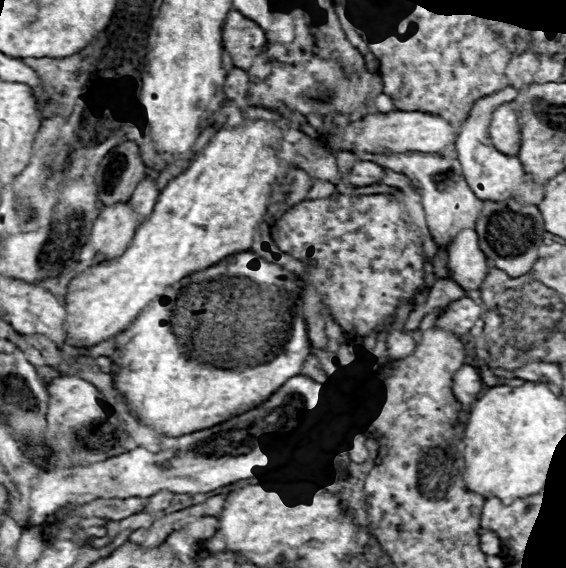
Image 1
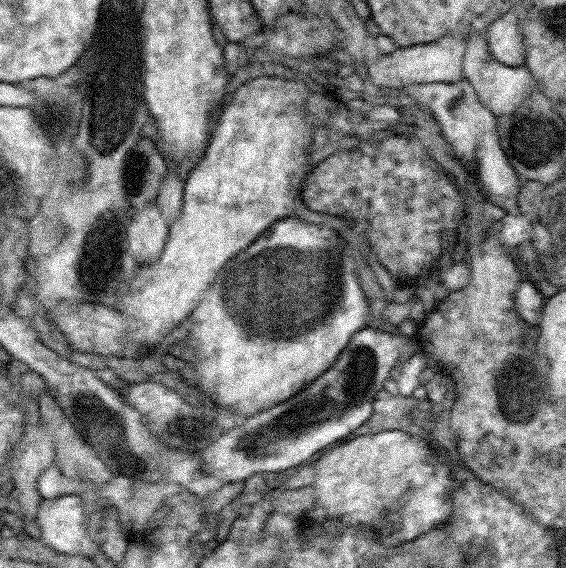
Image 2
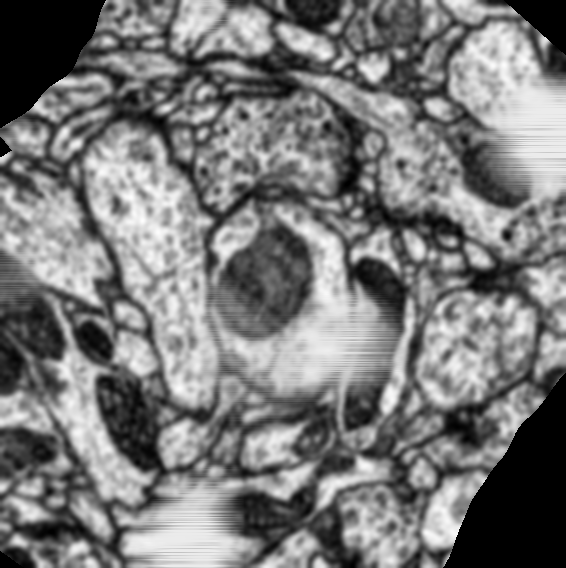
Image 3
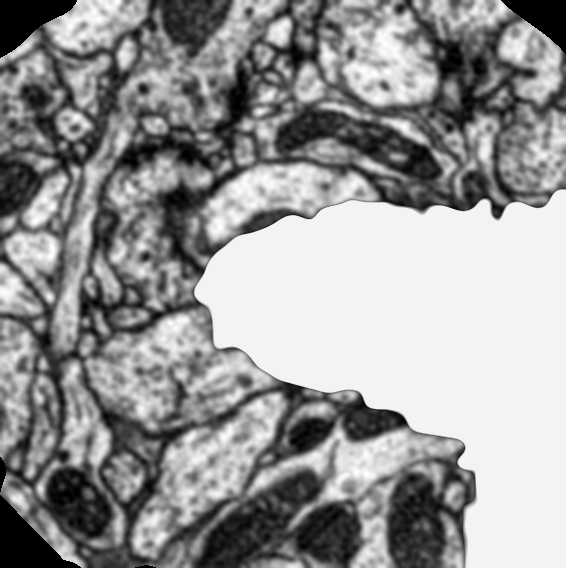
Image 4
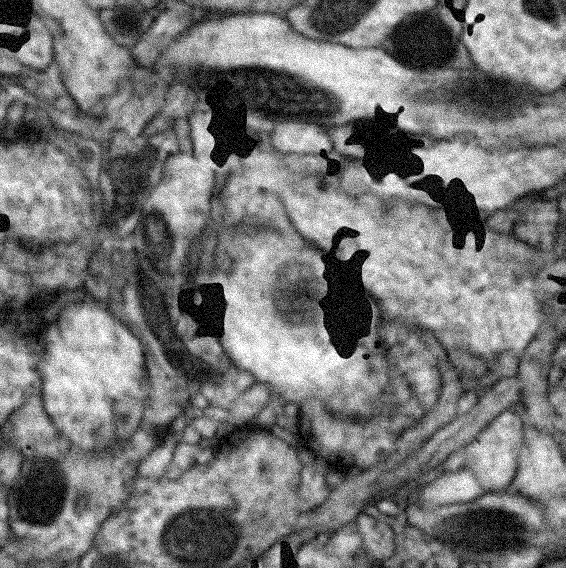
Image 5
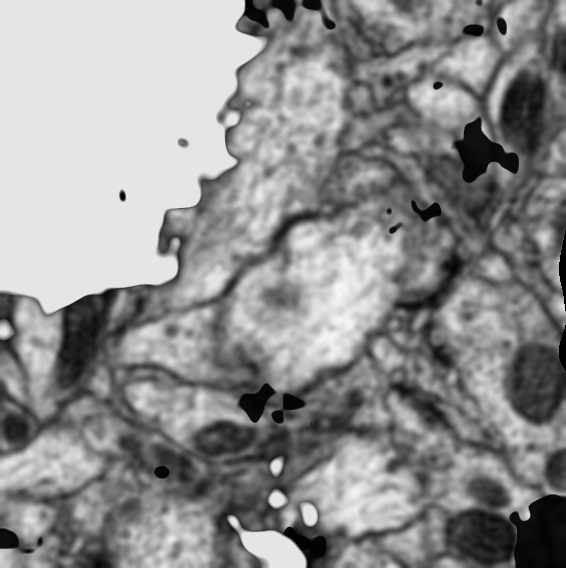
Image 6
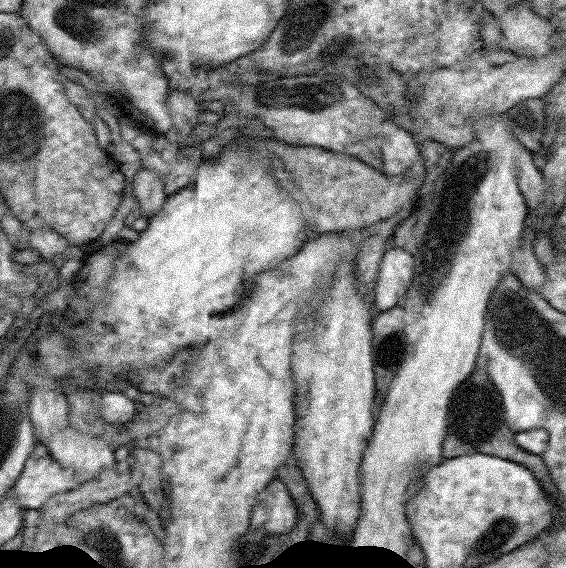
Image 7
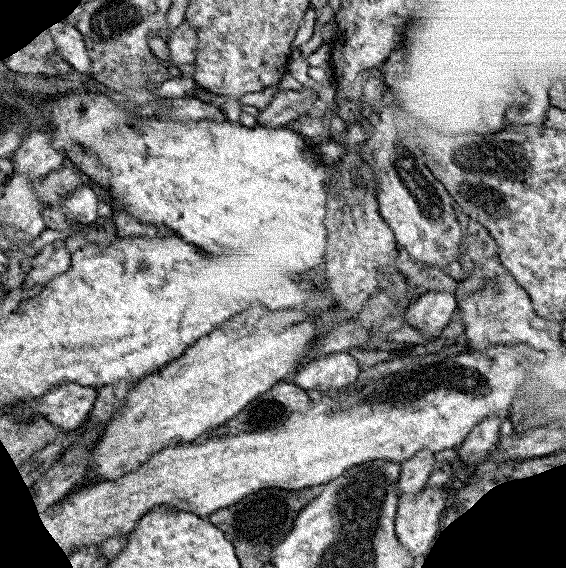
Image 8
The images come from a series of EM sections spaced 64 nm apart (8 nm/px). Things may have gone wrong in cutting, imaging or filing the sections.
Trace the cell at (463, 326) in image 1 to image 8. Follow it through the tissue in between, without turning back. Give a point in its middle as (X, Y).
(72, 46)

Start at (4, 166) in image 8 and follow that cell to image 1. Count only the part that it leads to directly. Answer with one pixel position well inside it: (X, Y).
(395, 133)

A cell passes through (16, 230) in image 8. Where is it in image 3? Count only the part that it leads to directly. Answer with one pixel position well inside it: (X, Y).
(244, 31)

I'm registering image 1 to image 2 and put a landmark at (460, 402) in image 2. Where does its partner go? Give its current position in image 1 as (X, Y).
(379, 469)

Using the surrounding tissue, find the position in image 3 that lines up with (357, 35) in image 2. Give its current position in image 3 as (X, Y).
(122, 61)

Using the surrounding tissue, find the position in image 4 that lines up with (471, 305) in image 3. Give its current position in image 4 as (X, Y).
(327, 45)

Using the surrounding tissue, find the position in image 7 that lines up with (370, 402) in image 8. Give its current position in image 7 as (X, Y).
(441, 259)

